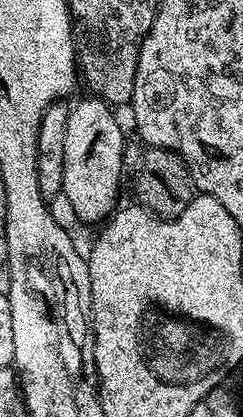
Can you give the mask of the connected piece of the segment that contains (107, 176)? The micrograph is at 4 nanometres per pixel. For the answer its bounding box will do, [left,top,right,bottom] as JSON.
[61,96,126,224]

